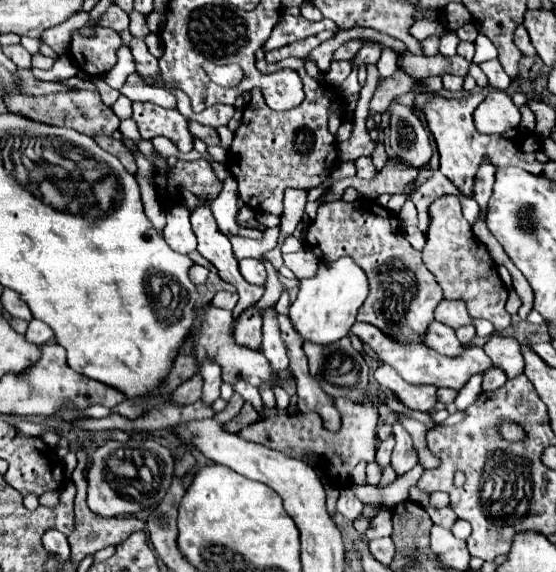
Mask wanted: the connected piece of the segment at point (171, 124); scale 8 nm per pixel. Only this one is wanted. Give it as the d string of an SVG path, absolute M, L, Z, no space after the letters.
M132 103L132 111L142 139L164 135L178 147L180 153L194 149L194 135L188 129L186 117L178 109L164 109L154 103Z

